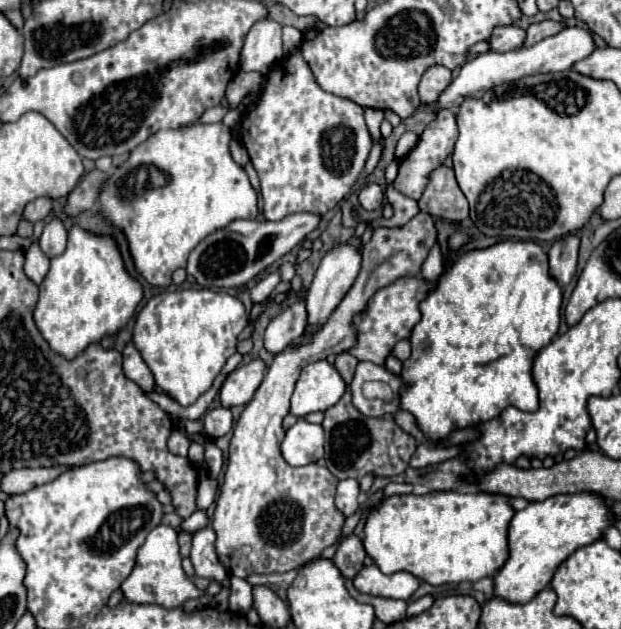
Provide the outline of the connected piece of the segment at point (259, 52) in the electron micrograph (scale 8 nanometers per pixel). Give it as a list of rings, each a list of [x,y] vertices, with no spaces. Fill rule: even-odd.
[[[264,18],[250,28],[244,40],[244,48],[240,54],[240,68],[244,72],[254,70],[266,76],[272,64],[278,62],[282,56],[284,56],[282,26],[272,18]]]

